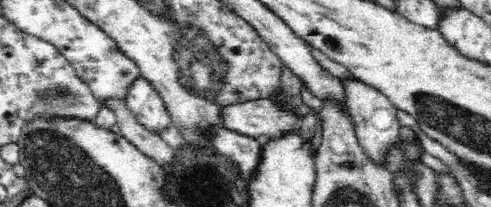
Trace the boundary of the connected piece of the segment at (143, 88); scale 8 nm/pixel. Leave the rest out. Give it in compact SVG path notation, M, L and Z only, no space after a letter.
M146 79L134 82L124 103L130 109L132 116L155 135L162 134L170 128L171 116L164 101Z

